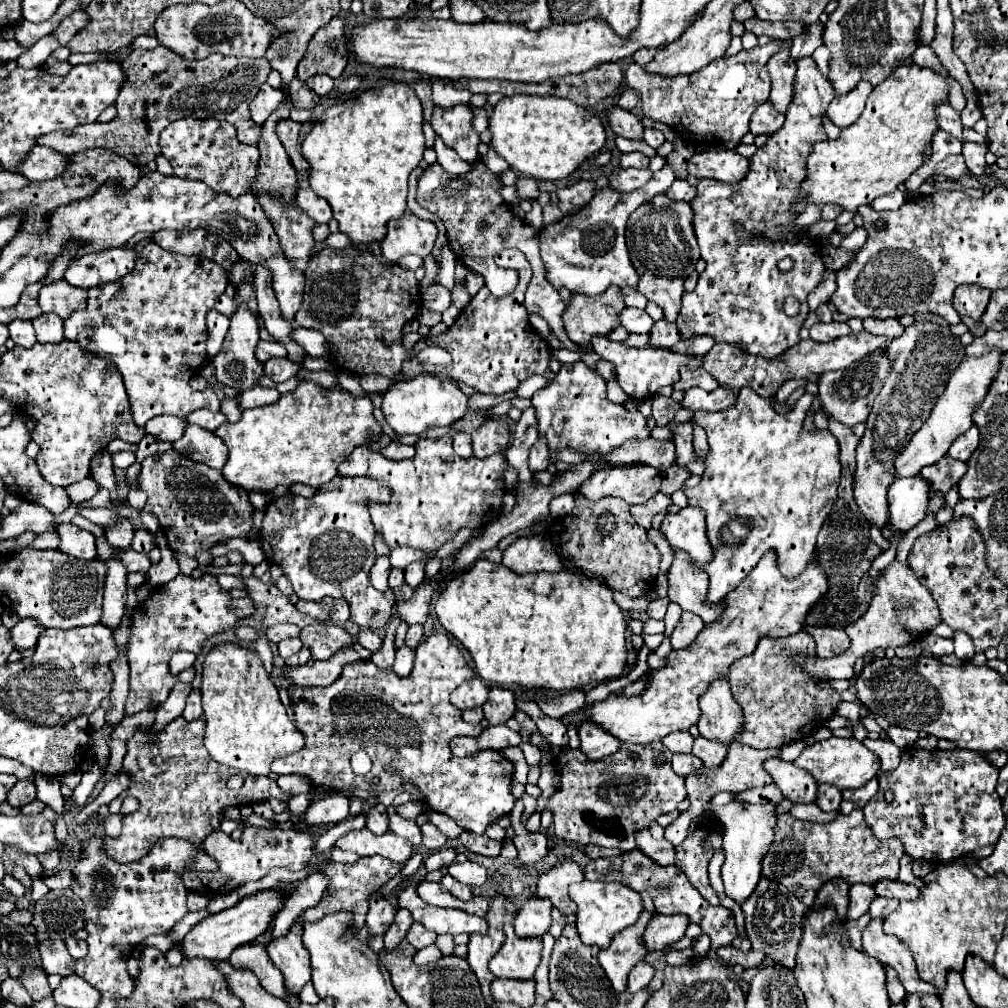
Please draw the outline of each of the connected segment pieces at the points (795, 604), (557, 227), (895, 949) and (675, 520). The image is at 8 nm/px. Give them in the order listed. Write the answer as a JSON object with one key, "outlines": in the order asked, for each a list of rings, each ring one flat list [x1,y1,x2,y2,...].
{"outlines":[[[771,549,761,557,757,567,741,581,741,585,725,597,725,615,715,625,707,625,691,643,691,647,679,651,673,649,665,657,667,665,663,669,651,669,651,679,647,681,647,689,641,695,625,697,611,693,607,699,597,701,579,713,569,713,559,721,565,727,579,727,581,723,589,721,593,725,599,725,619,741,643,745,661,741,673,731,689,729,693,723,699,721,697,699,707,689,707,685,717,677,727,677,731,663,745,655,751,655,761,637,769,635,775,639,801,631,807,613,813,609,819,597,827,593,827,589,829,579,817,557,807,563,803,573,787,579,777,567,777,553]],[[665,163,663,169,657,171,643,189,621,193,607,185,601,191,597,191,597,195,579,213,567,215,559,219,555,225,543,227,539,231,539,251,547,267,547,279,557,289,567,287,571,293,583,293,589,297,603,293,609,285,617,285,617,287,637,285,639,275,631,265,625,243,627,217,643,201,649,201,655,193,665,193,673,181,675,181,675,173]],[[871,919,867,929,863,931,863,951,883,965,895,969,901,985,907,993,931,993,937,995,935,985,919,979,915,961,907,949,907,945,899,943,897,937,887,937,881,929,881,919]],[[685,507,675,515,667,513,659,529,671,549,687,553,697,569,705,569,713,559,713,547,707,539,707,525,701,509]]]}

